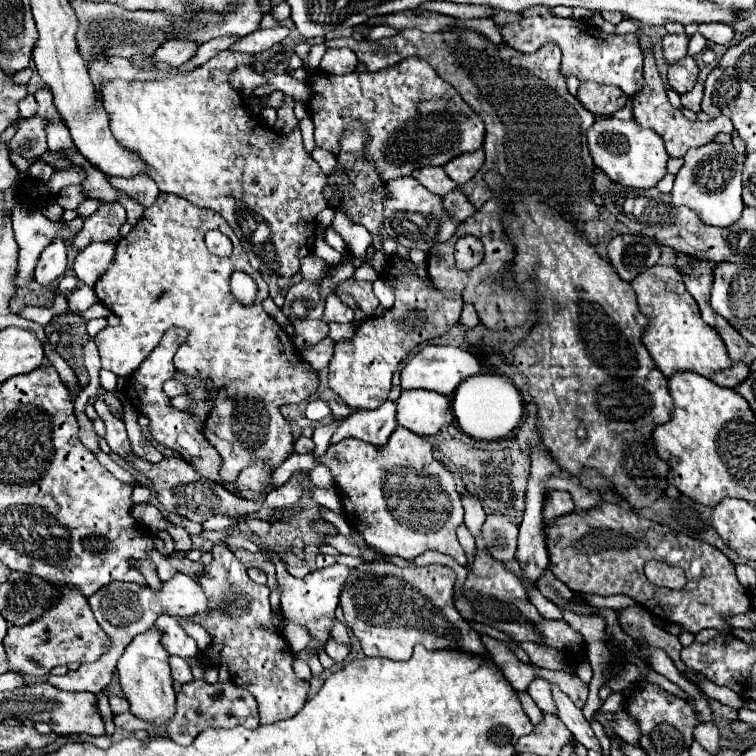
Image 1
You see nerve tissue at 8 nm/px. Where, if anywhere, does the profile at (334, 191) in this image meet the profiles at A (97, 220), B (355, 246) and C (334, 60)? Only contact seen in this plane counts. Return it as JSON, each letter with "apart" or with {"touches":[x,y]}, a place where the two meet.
{"A":"apart","B":{"touches":[354,221]},"C":"apart"}

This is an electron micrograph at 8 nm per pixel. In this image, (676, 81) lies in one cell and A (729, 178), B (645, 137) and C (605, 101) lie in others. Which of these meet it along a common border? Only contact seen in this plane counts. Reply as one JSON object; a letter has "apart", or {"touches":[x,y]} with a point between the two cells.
{"A":"apart","B":"apart","C":"apart"}

